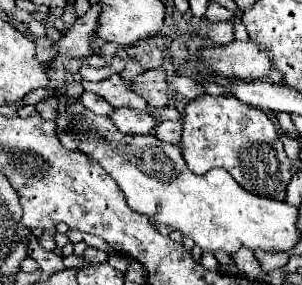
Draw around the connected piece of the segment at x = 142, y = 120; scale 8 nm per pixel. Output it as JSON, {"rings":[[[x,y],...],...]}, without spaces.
{"rings":[[[117,108],[109,118],[115,122],[115,126],[119,130],[133,132],[133,134],[149,134],[155,126],[155,122],[149,114],[131,110],[131,108]]]}

